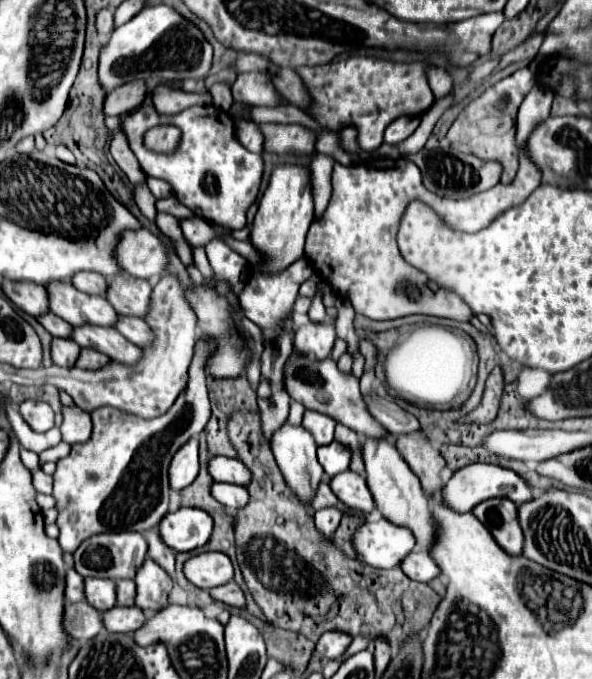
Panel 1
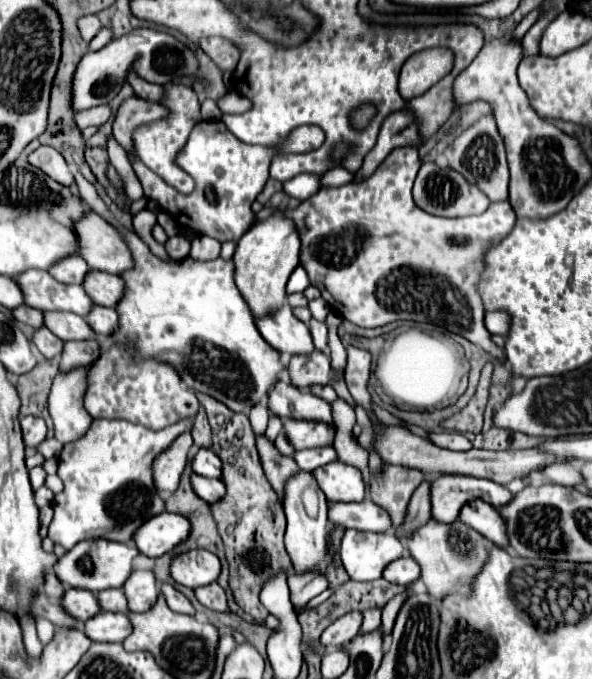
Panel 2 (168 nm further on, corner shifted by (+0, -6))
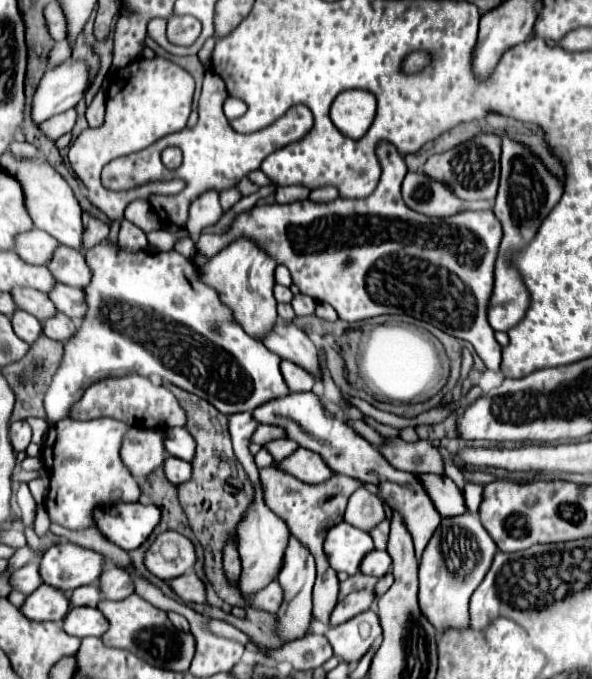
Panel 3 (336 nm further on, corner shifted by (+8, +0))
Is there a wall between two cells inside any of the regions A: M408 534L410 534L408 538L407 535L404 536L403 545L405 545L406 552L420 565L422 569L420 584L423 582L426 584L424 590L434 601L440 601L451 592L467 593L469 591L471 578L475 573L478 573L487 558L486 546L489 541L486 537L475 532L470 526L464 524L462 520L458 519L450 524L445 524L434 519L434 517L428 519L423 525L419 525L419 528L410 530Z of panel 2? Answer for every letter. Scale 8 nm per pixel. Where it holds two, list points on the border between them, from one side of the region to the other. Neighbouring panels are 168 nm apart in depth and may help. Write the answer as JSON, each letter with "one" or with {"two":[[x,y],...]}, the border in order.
{"A":"one"}

